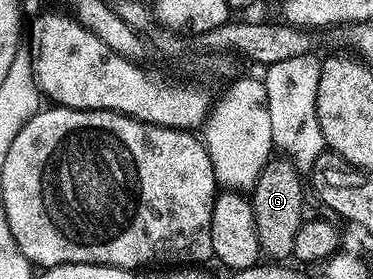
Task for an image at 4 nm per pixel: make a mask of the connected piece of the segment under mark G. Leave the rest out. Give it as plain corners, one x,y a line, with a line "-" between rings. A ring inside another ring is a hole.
274,156
265,164
255,187
251,190
251,200
255,215
255,231
259,235
259,247
266,258
281,263
284,262
281,261
284,257
293,257
295,235
299,235
299,227
306,216
305,193
307,197
302,170
296,169
284,156

